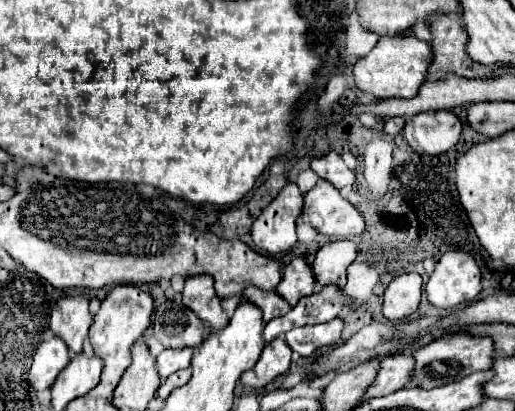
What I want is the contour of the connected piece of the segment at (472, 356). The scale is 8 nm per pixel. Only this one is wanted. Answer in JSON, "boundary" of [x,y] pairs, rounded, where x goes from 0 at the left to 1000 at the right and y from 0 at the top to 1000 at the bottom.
{"boundary":[[[878,813],[878,818],[858,818],[812,852],[804,852],[804,915],[796,920],[792,939],[808,944],[847,944],[847,939],[866,939],[874,929],[897,925],[917,905],[928,900],[948,900],[955,886],[955,871],[963,866],[955,827],[951,822],[920,822],[913,813]]]}

